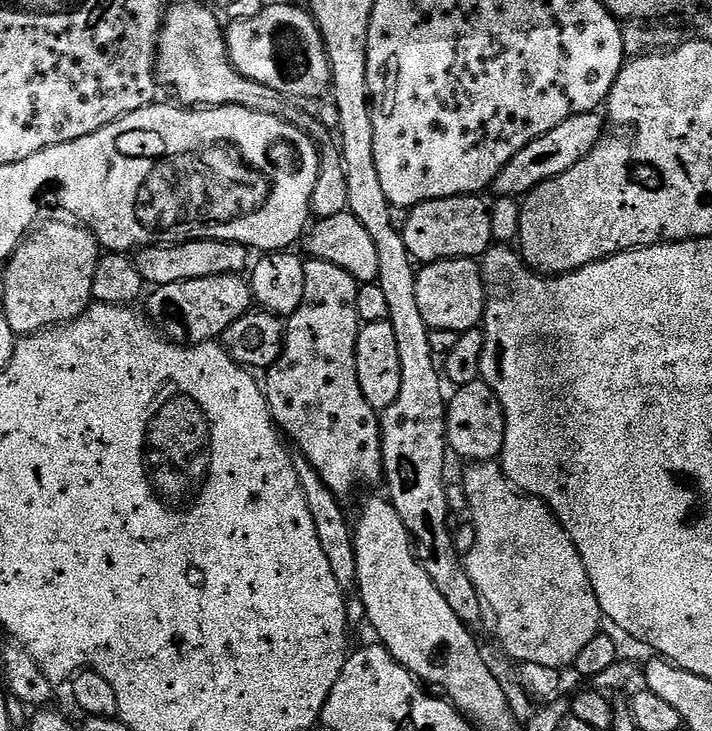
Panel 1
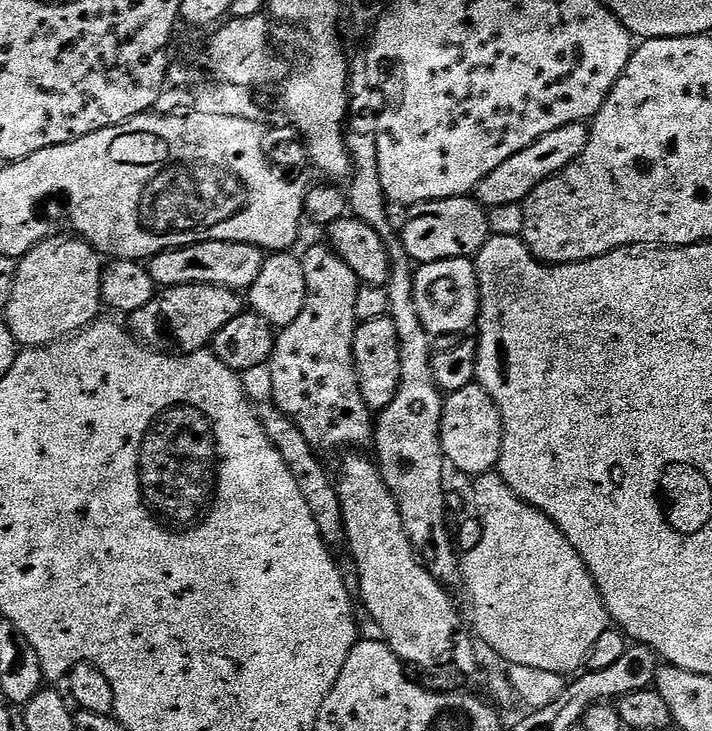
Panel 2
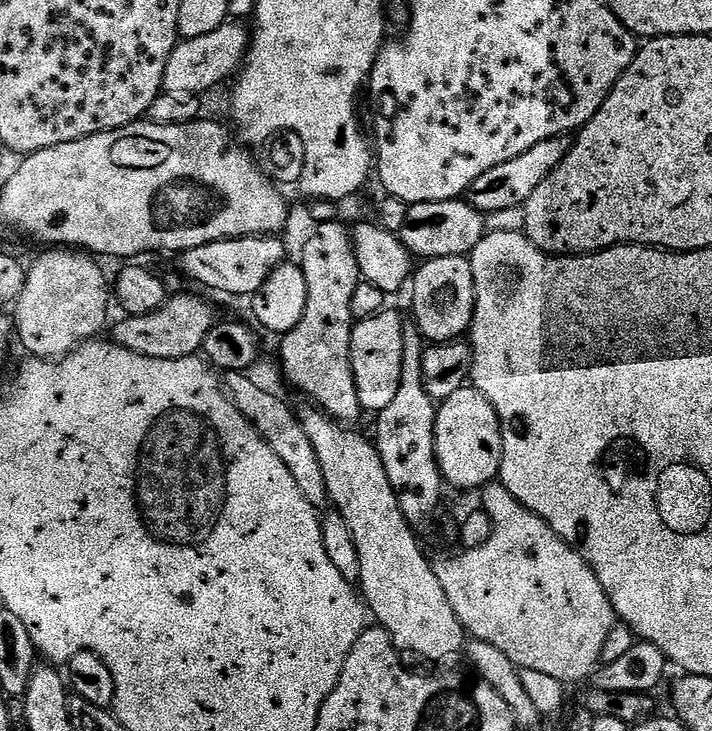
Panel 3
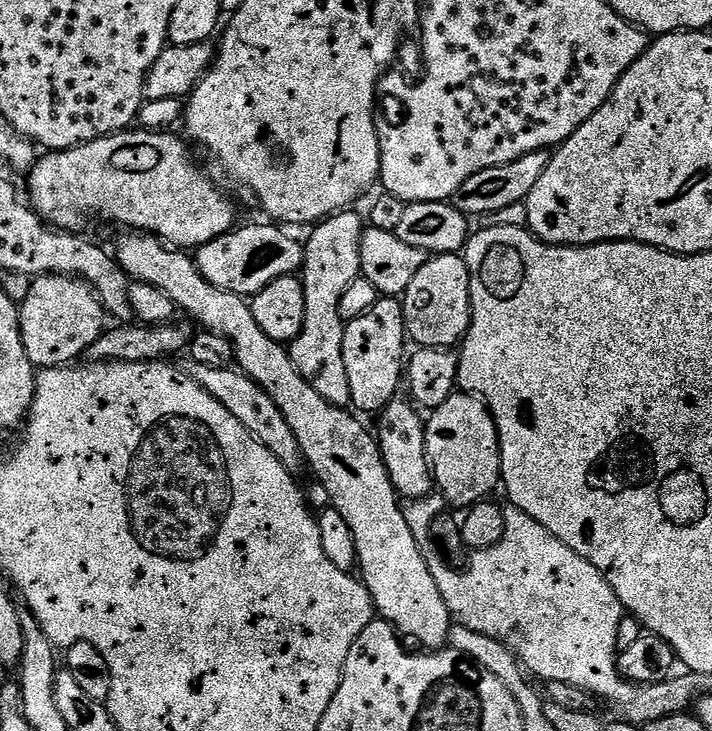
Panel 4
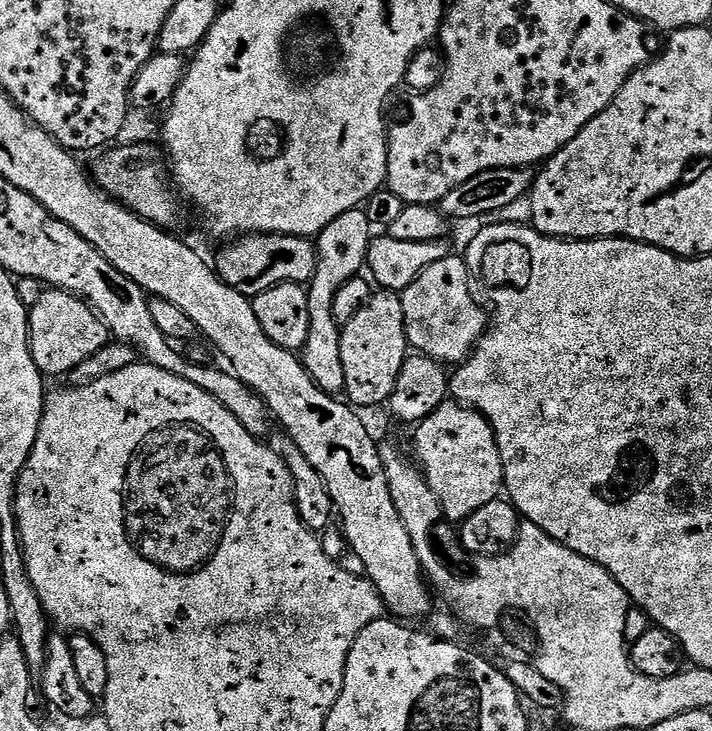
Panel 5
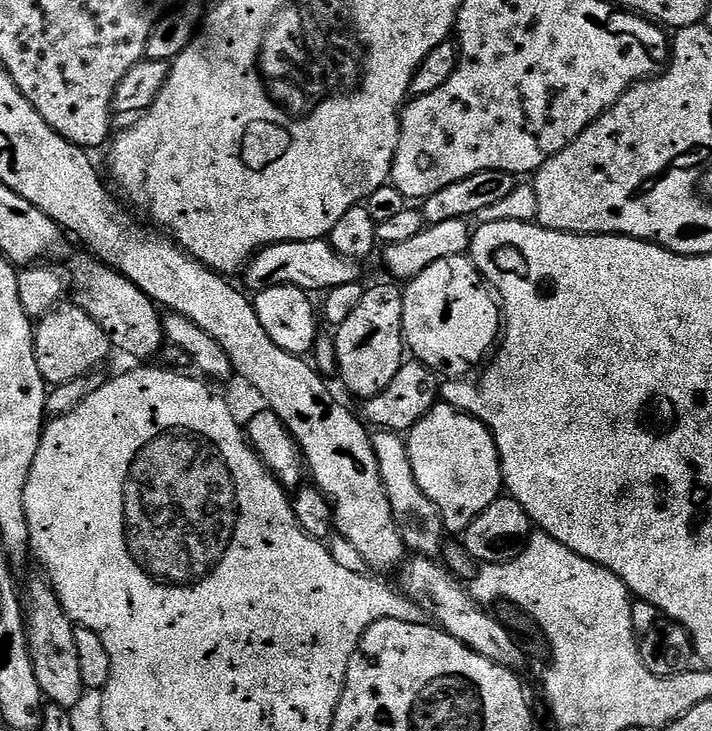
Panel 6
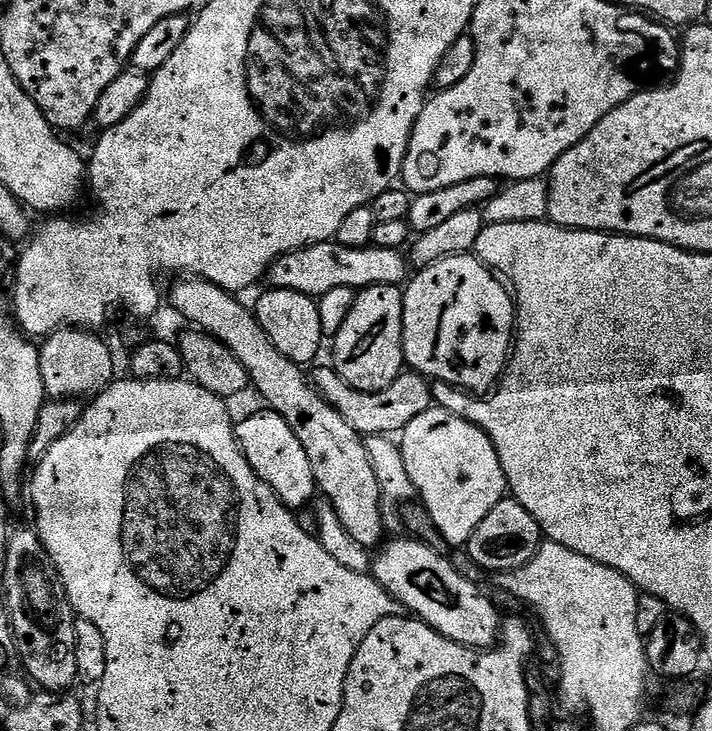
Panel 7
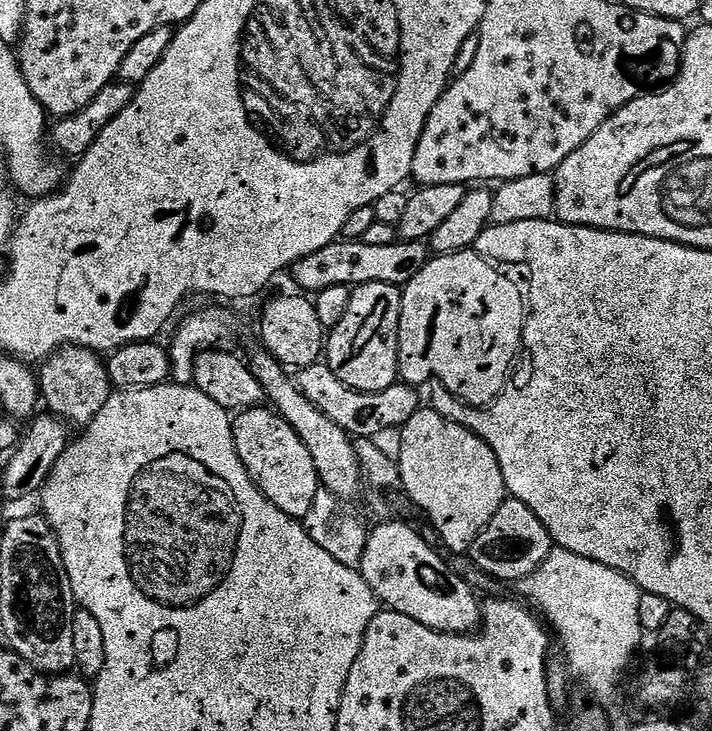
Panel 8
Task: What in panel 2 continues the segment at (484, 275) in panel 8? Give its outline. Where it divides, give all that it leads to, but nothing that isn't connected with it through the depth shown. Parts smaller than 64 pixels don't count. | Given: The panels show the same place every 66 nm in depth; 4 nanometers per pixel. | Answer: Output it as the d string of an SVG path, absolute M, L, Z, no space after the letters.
M450 258L429 264L421 264L415 269L412 282L414 302L418 306L418 318L429 336L452 336L464 332L477 323L480 315L480 287L476 277L476 265L468 258Z

